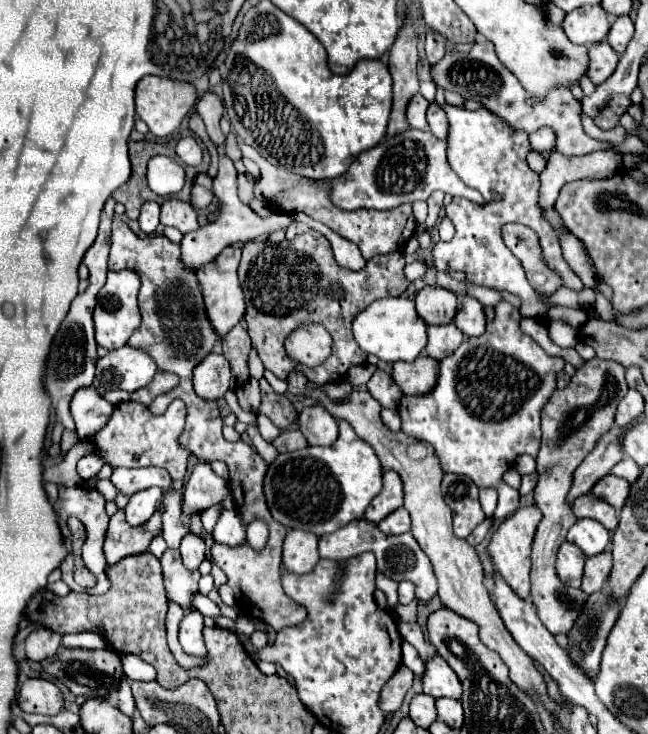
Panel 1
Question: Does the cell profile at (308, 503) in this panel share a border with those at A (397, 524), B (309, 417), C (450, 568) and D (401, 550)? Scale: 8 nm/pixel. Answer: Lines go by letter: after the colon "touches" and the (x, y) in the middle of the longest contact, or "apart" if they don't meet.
A: apart
B: touches (331, 443)
C: touches (365, 440)
D: touches (341, 527)

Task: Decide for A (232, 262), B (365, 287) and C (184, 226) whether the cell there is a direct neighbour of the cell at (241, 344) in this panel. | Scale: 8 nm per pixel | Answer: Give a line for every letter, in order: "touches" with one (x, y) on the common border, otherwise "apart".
A: touches (228, 332)
B: touches (249, 338)
C: apart

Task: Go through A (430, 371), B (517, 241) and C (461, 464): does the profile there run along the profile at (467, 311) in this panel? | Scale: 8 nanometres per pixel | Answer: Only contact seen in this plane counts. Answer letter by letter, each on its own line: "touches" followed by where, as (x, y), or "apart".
A: apart
B: apart
C: touches (479, 335)

